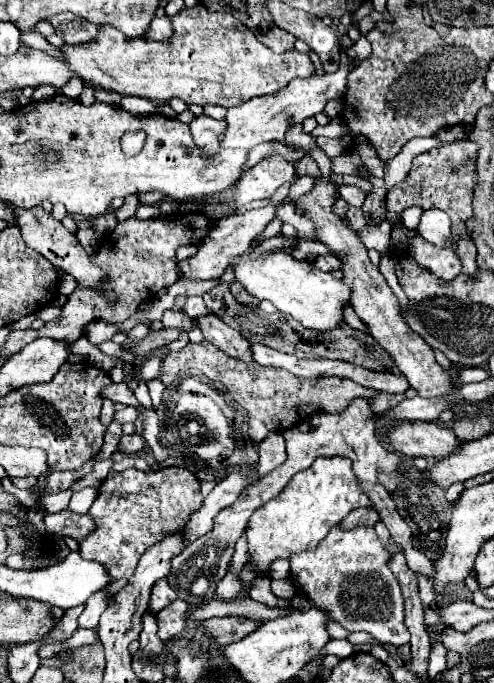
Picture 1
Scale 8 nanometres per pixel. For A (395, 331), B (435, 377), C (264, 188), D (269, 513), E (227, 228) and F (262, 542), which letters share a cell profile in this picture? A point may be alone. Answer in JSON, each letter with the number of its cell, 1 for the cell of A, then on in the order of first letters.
{"A":1,"B":1,"C":2,"D":3,"E":4,"F":3}

